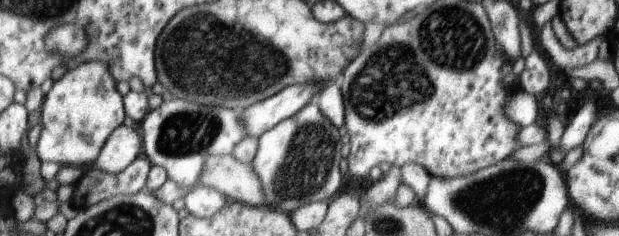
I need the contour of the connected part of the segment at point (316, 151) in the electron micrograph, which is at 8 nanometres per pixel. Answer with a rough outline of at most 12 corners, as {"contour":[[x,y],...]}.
{"contour":[[316,101],[258,137],[267,206],[341,190],[338,128]]}

